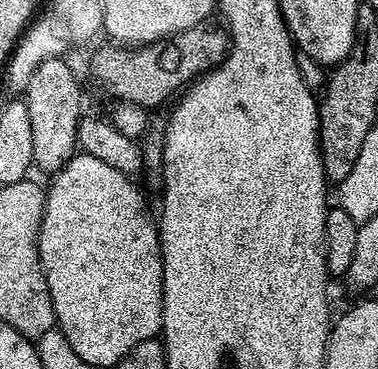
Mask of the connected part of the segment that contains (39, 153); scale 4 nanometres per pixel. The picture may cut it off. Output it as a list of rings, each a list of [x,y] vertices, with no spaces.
[[[64,57],[46,59],[30,75],[26,100],[30,111],[30,128],[34,130],[34,165],[37,170],[55,174],[77,152],[76,132],[80,126],[80,85],[76,73]]]

